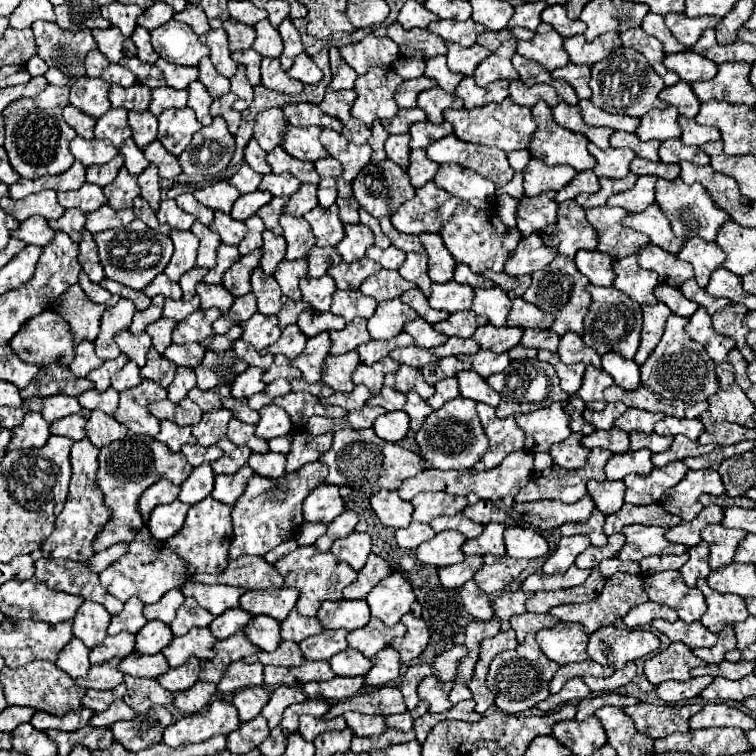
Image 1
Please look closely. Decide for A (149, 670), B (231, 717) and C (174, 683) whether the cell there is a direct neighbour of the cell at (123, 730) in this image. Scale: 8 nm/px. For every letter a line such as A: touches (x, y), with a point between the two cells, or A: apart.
A: apart
B: touches (165, 730)
C: apart

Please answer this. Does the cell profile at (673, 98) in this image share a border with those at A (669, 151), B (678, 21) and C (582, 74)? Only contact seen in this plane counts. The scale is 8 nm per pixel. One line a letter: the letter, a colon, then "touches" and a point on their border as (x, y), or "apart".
A: apart
B: apart
C: apart

